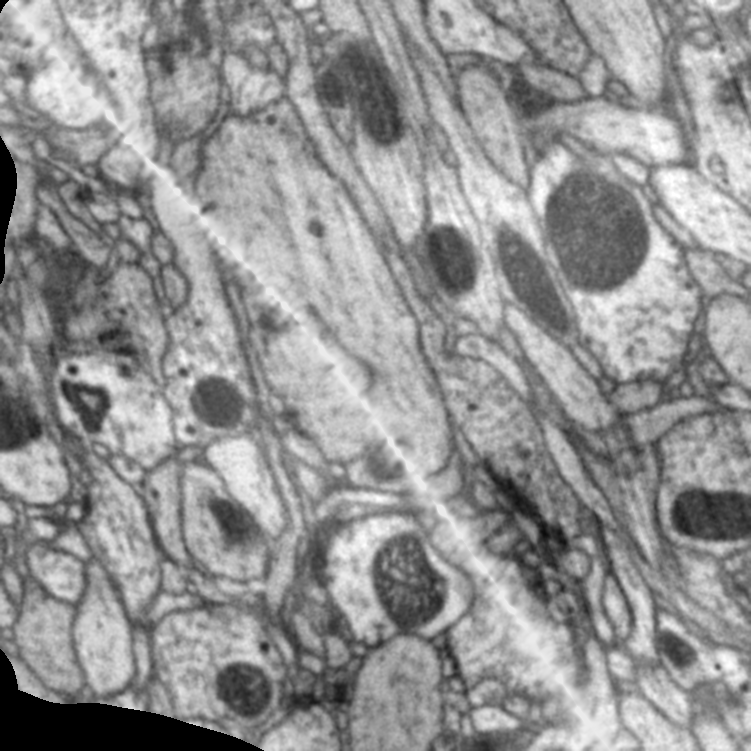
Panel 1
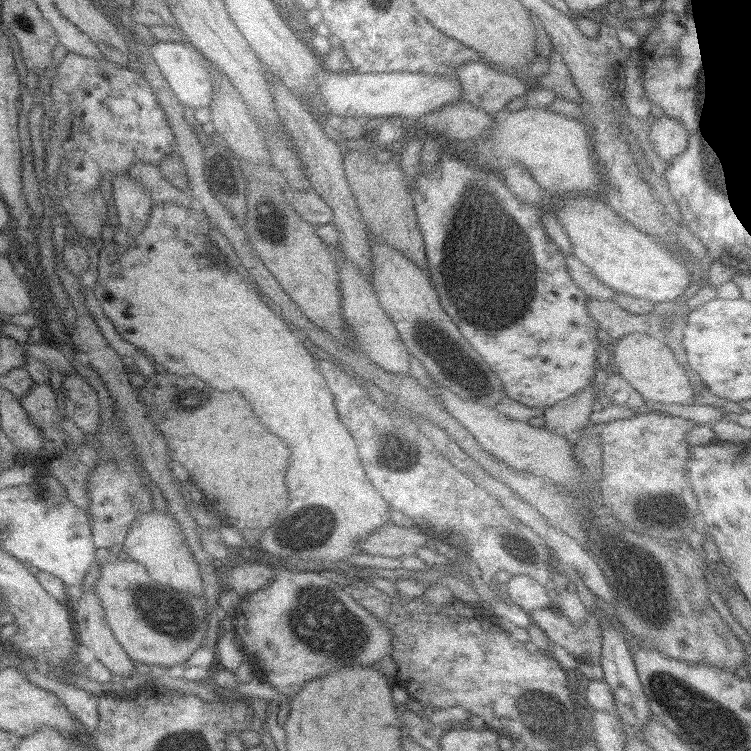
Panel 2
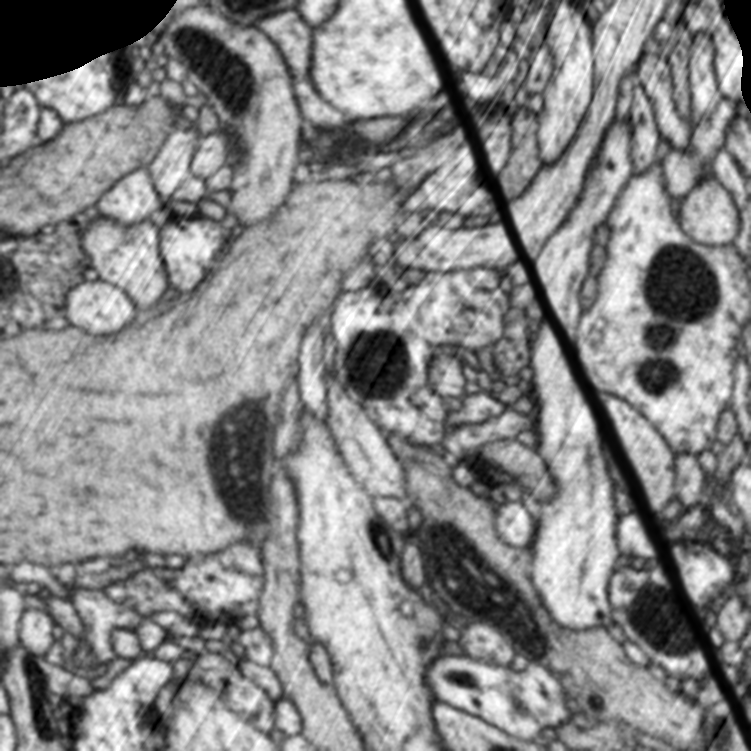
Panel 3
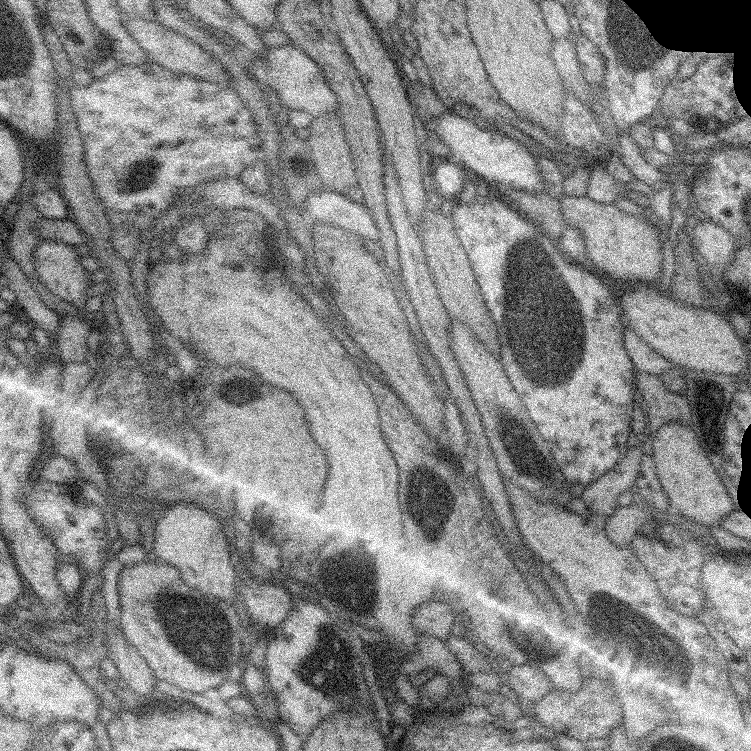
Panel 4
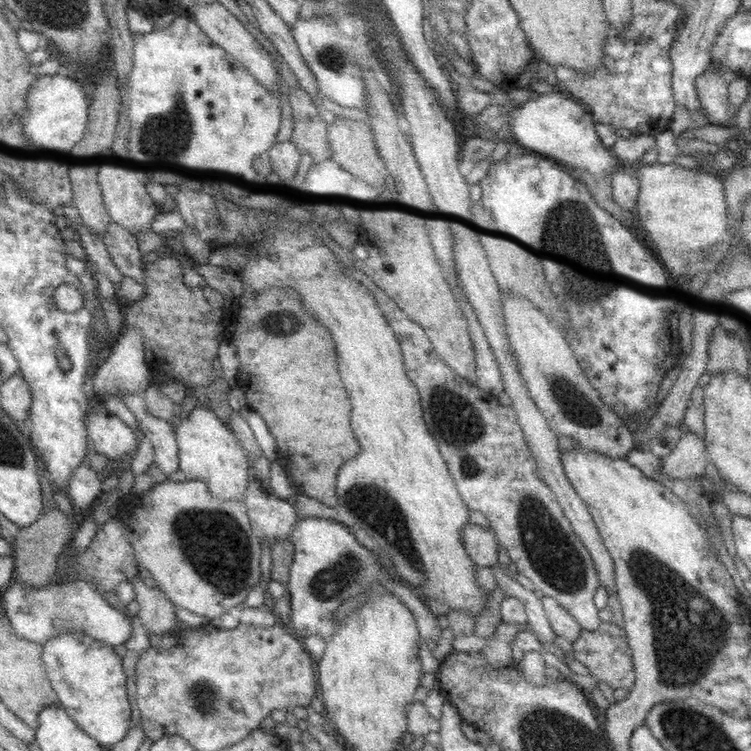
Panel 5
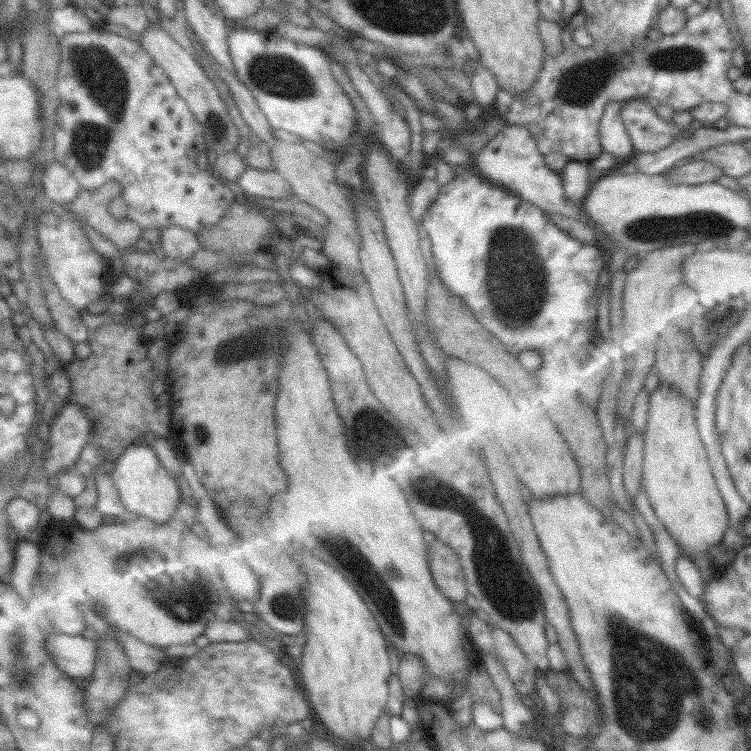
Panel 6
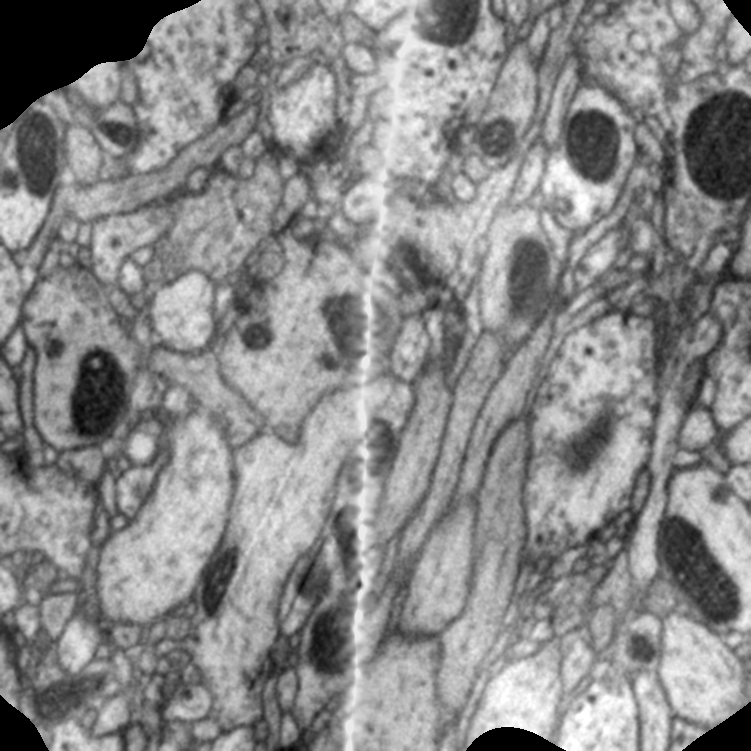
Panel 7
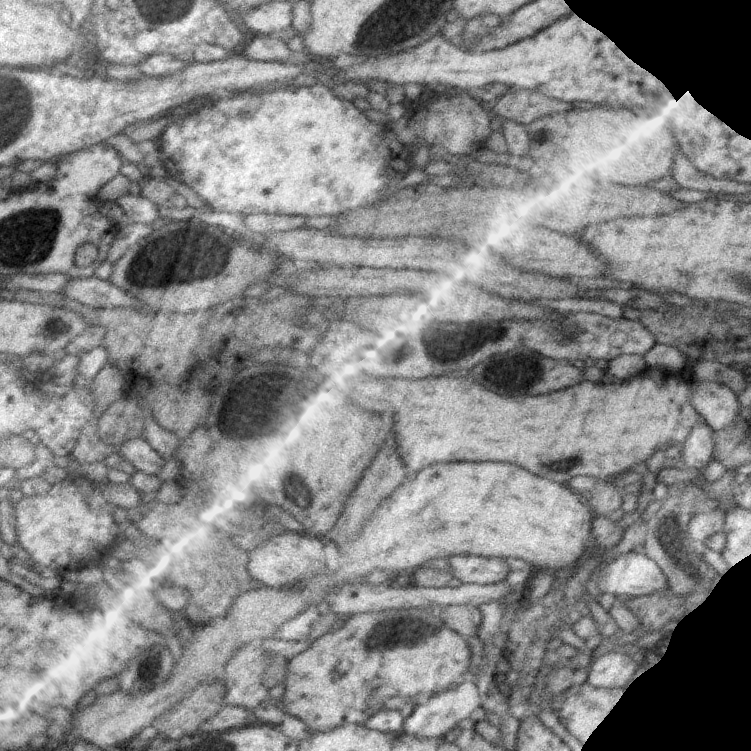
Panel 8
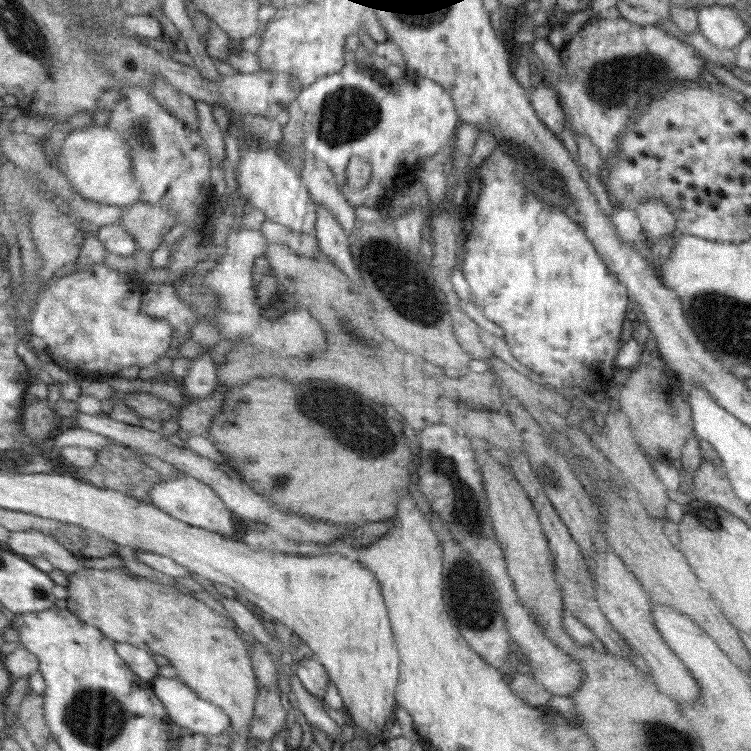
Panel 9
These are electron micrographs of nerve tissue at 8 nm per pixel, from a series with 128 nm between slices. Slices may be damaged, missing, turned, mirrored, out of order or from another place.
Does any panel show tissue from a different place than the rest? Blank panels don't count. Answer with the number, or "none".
3

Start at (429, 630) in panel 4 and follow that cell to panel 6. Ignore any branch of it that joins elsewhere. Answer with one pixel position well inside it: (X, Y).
(446, 570)

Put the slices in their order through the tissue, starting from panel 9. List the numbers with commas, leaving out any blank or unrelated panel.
9, 8, 7, 6, 5, 4, 2, 1

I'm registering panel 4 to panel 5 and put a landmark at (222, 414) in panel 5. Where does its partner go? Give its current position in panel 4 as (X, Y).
(205, 489)

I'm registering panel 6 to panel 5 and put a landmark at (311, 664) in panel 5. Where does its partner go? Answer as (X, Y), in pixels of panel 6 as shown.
(291, 678)

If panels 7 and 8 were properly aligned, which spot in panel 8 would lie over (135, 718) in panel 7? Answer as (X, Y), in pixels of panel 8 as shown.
(699, 501)

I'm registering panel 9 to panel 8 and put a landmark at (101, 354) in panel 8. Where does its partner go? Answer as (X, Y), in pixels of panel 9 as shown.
(271, 250)

